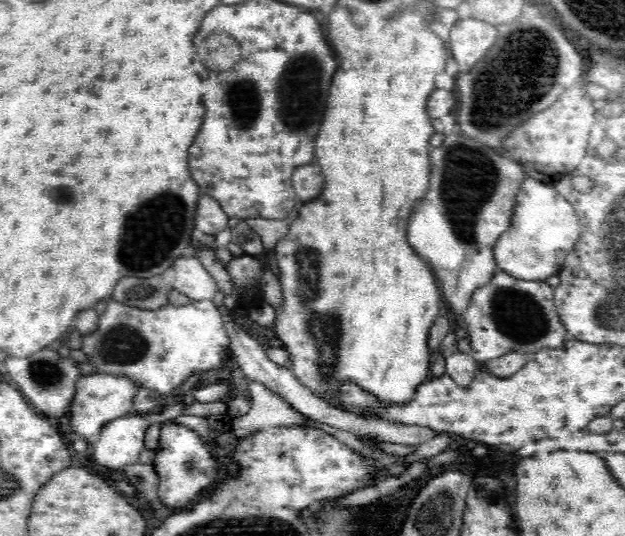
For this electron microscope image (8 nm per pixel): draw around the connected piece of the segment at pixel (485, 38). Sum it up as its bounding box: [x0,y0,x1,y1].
[449,18,496,72]

